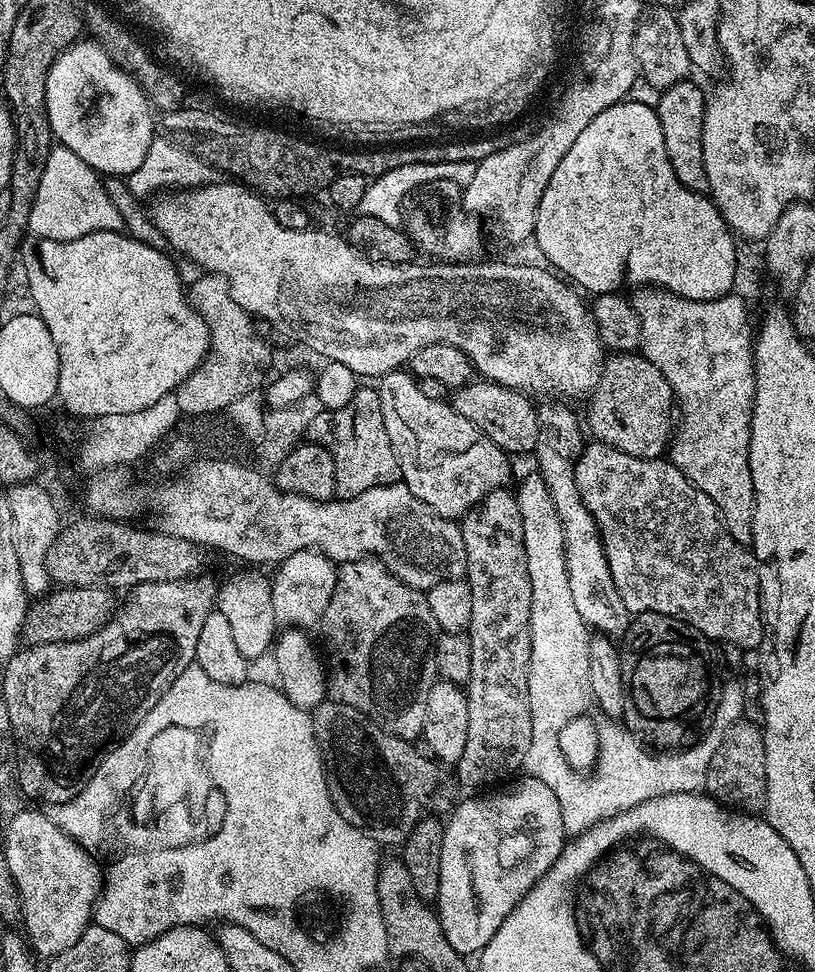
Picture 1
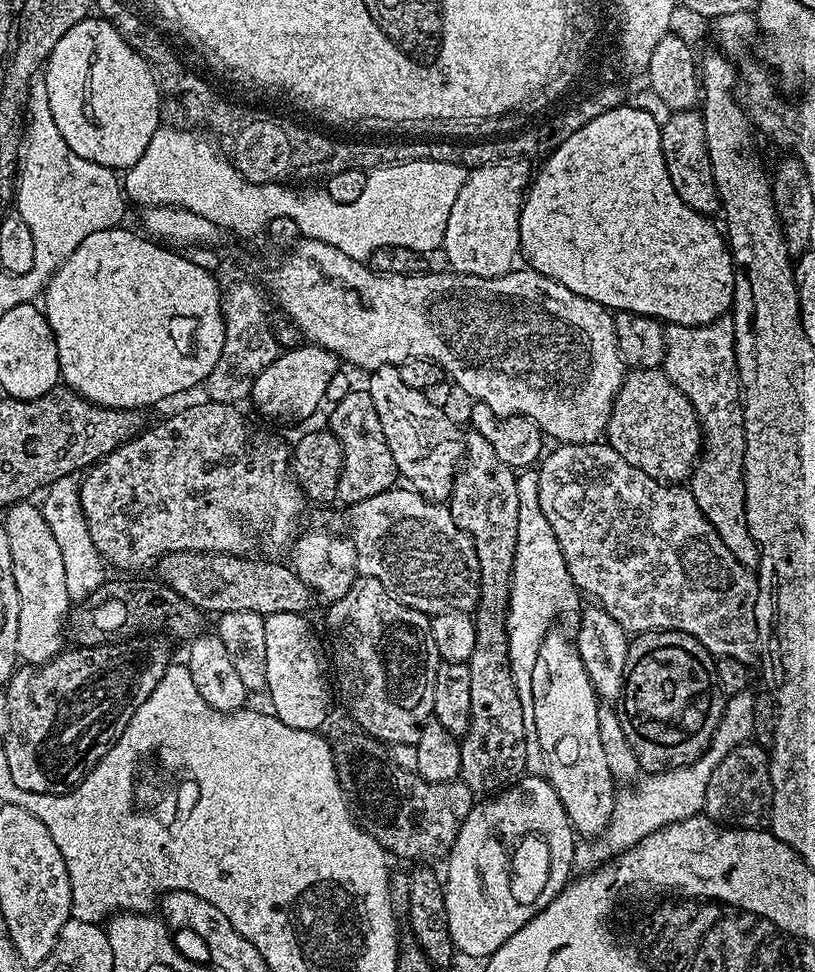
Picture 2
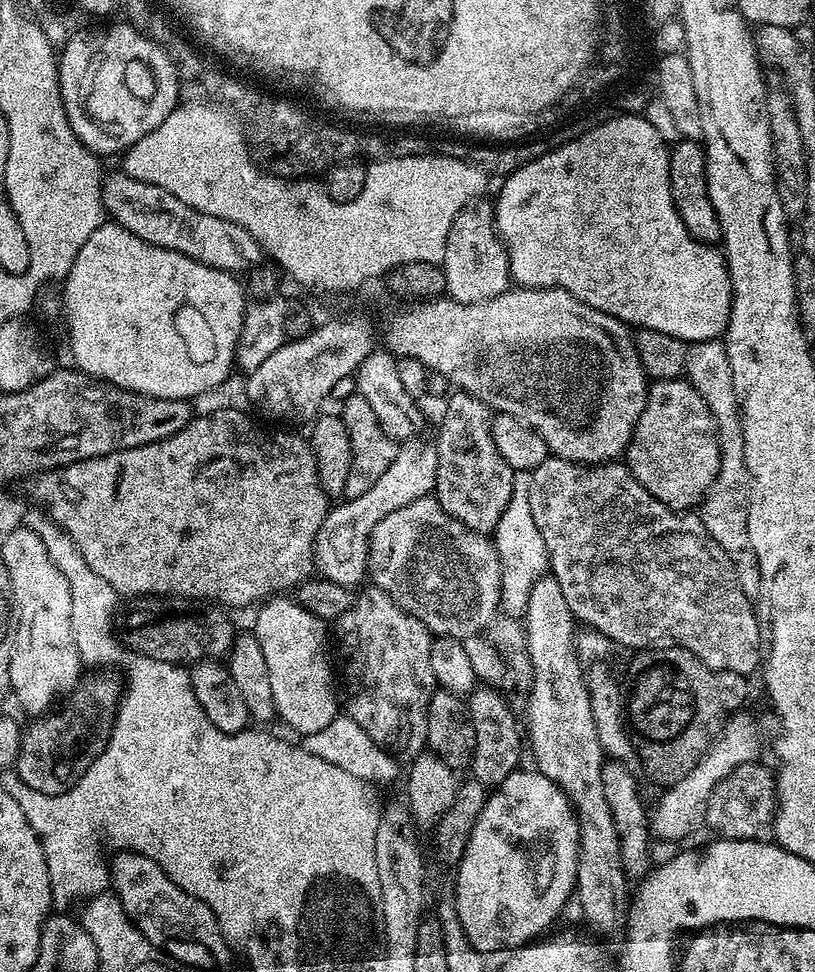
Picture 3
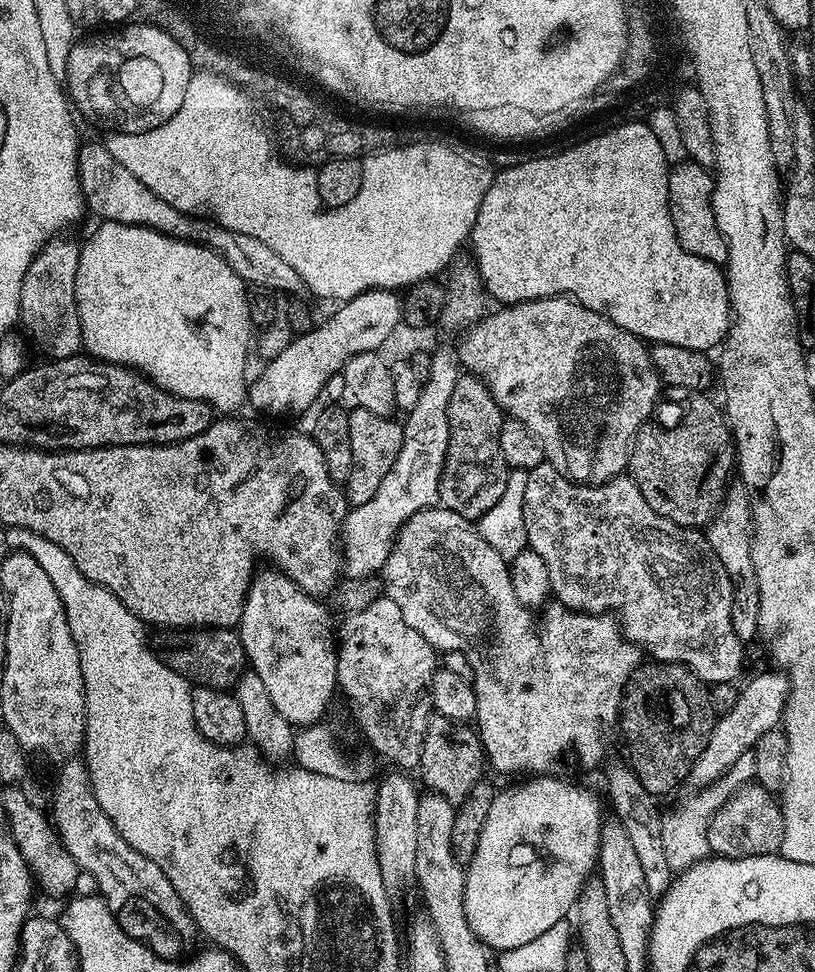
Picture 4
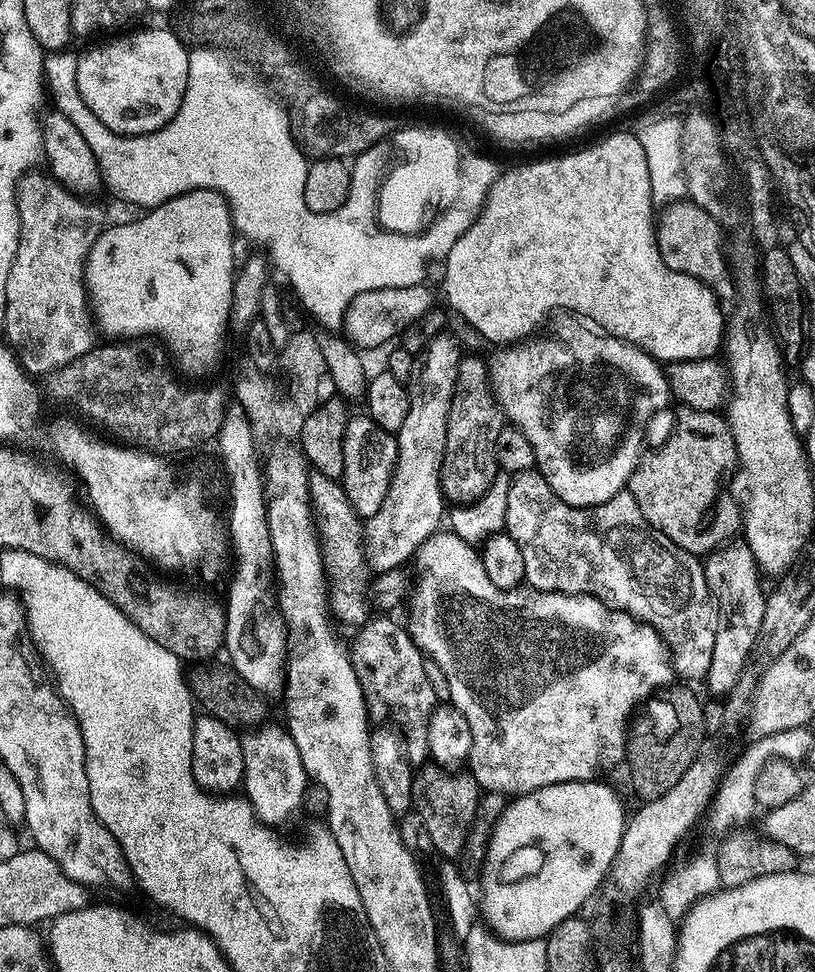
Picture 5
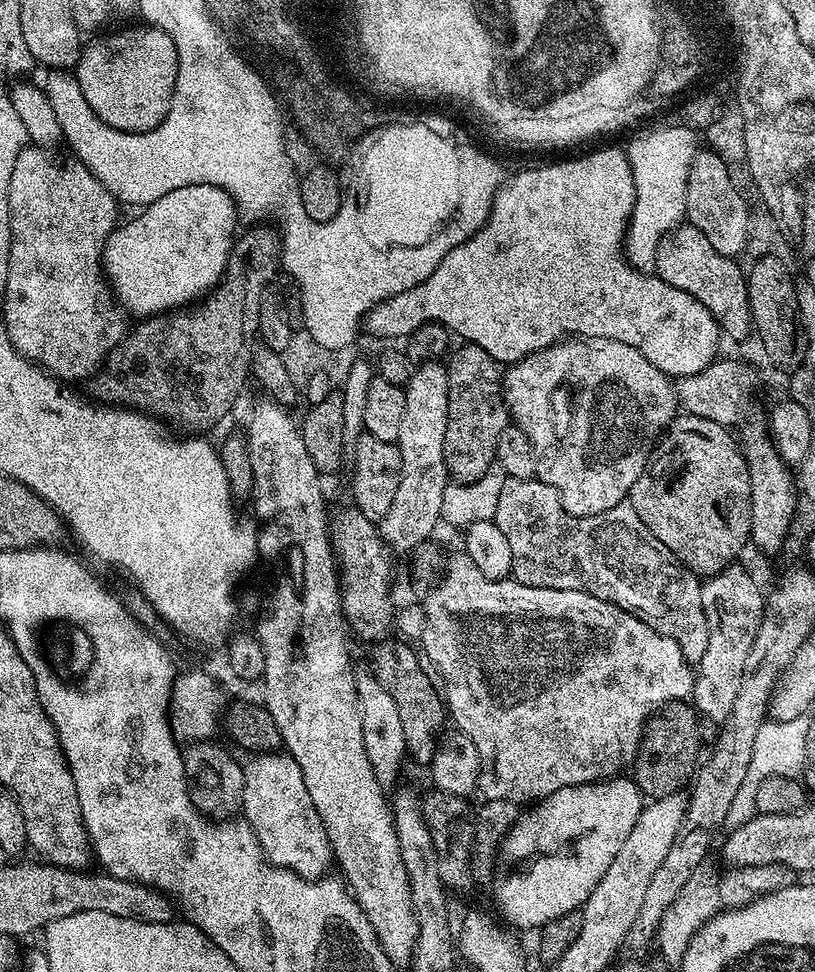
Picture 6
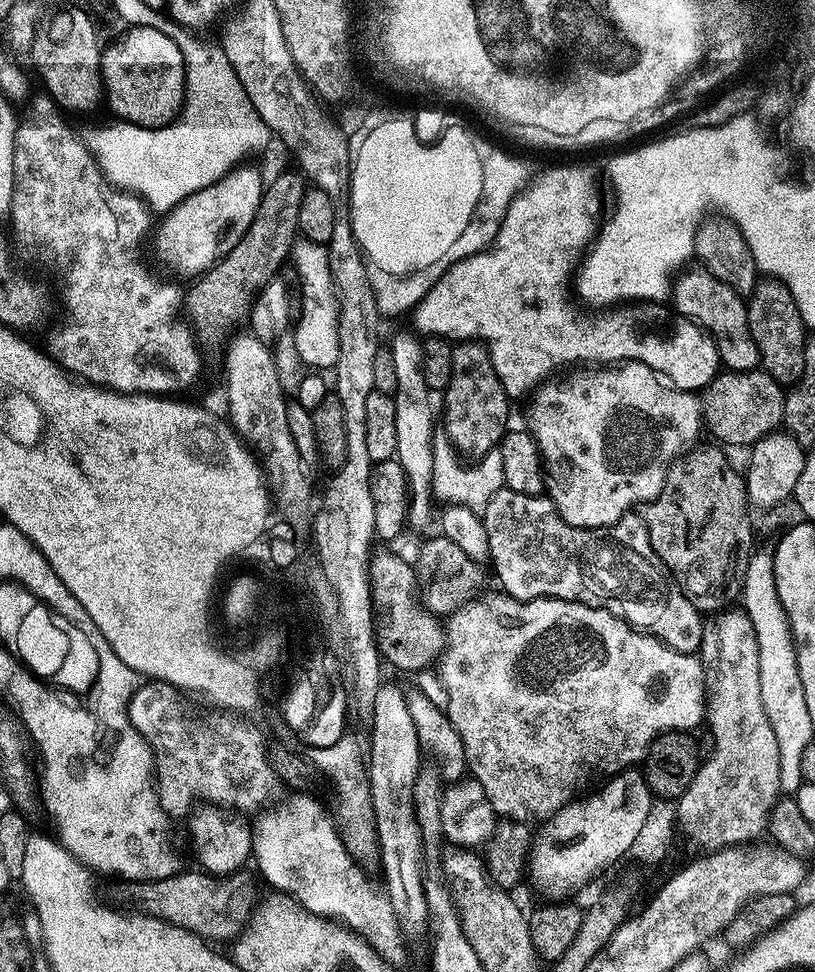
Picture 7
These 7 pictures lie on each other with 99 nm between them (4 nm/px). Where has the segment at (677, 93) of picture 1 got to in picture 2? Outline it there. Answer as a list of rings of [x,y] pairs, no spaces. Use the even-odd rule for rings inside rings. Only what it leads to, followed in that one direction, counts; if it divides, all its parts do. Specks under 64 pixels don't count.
[[[696,110],[673,111],[670,119],[660,125],[662,138],[662,158],[666,162],[666,170],[670,182],[674,186],[674,194],[690,206],[698,214],[712,218],[721,211],[720,196],[716,193],[714,174],[710,166],[710,154],[706,146],[706,126],[704,117]]]

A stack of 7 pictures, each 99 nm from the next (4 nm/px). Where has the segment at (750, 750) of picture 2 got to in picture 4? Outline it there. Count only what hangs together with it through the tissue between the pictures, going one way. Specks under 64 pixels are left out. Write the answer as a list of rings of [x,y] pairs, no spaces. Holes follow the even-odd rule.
[[[760,784],[741,785],[708,823],[708,846],[717,856],[770,856],[779,853],[784,833],[782,804]]]

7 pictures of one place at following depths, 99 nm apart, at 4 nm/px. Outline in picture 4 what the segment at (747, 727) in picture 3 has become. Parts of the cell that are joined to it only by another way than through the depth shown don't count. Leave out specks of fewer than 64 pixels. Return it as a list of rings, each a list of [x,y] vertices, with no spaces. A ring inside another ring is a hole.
[[[749,750],[742,754],[727,772],[721,774],[711,784],[703,785],[693,796],[688,796],[673,812],[665,811],[662,816],[662,838],[664,849],[671,861],[673,873],[679,874],[691,864],[705,859],[709,855],[708,823],[713,814],[723,806],[743,784],[749,783],[754,777],[754,754]]]

